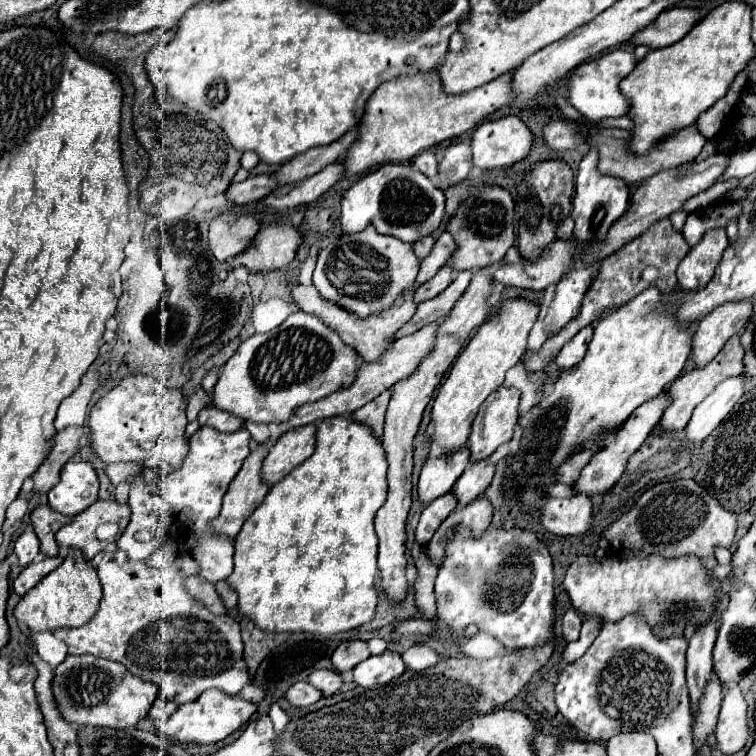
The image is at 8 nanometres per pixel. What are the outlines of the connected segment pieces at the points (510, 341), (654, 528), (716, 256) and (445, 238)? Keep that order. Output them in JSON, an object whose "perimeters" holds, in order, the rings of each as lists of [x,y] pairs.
{"perimeters":[[[[522,298],[506,300],[500,312],[488,322],[484,322],[484,326],[480,326],[480,330],[474,334],[470,344],[458,356],[434,400],[432,414],[430,414],[434,422],[432,444],[436,444],[442,454],[450,454],[464,448],[464,444],[468,442],[472,420],[478,414],[478,408],[494,390],[502,386],[508,368],[518,364],[522,354],[526,352],[526,338],[536,318],[538,318],[536,304],[530,304]]],[[[668,480],[648,488],[636,504],[604,528],[602,536],[610,542],[612,548],[620,550],[630,548],[634,554],[648,556],[660,554],[666,558],[696,554],[704,560],[708,568],[716,566],[714,546],[730,548],[734,542],[738,518],[734,512],[728,512],[716,498],[708,496],[704,488],[700,488],[694,480]]],[[[722,228],[708,230],[700,244],[696,244],[690,254],[678,266],[678,288],[684,292],[698,292],[714,276],[722,252],[728,248],[728,238]]],[[[442,232],[442,236],[436,240],[432,252],[420,262],[420,272],[418,272],[418,278],[416,278],[416,284],[424,284],[426,280],[430,280],[452,256],[452,252],[456,250],[456,242],[452,238],[452,234],[448,232]]]]}

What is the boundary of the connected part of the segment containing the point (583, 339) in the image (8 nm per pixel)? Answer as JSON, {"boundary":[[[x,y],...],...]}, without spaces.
{"boundary":[[[586,326],[582,328],[562,350],[560,354],[556,356],[556,364],[564,370],[572,368],[574,364],[578,364],[584,356],[586,356],[586,348],[588,348],[588,340],[592,338],[592,326]]]}

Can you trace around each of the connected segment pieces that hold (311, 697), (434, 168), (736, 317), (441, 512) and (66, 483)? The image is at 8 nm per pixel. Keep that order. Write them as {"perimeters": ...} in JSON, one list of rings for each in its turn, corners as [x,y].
{"perimeters":[[[[296,682],[286,692],[286,700],[292,706],[310,706],[310,704],[318,702],[320,698],[322,698],[322,694],[314,686],[310,686],[308,682]]],[[[422,152],[418,154],[418,158],[414,160],[414,166],[428,178],[434,178],[438,174],[438,162],[436,162],[436,156],[432,152]]],[[[732,302],[722,304],[708,316],[704,316],[692,334],[692,350],[690,360],[696,368],[702,368],[722,350],[722,346],[732,338],[732,334],[742,334],[746,322],[752,316],[752,302]]],[[[450,492],[444,494],[444,496],[440,496],[440,498],[436,498],[434,502],[430,502],[430,504],[424,508],[424,512],[422,512],[422,516],[420,516],[420,522],[418,522],[418,526],[416,526],[416,534],[414,534],[414,536],[416,536],[416,544],[418,544],[418,546],[426,546],[426,544],[432,540],[438,524],[440,524],[454,508],[456,508],[456,498],[454,498]]],[[[70,460],[60,482],[48,492],[48,504],[66,516],[76,516],[98,500],[98,474],[86,460]]]]}

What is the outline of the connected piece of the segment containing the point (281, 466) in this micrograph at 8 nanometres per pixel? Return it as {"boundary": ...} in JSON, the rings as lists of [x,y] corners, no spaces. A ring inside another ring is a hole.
{"boundary":[[[314,424],[294,428],[294,430],[288,430],[286,434],[282,434],[270,446],[270,450],[262,462],[262,470],[260,470],[262,482],[272,486],[276,482],[280,482],[296,466],[300,466],[306,458],[310,458],[314,452],[314,442],[316,442],[314,434],[316,434]]]}

